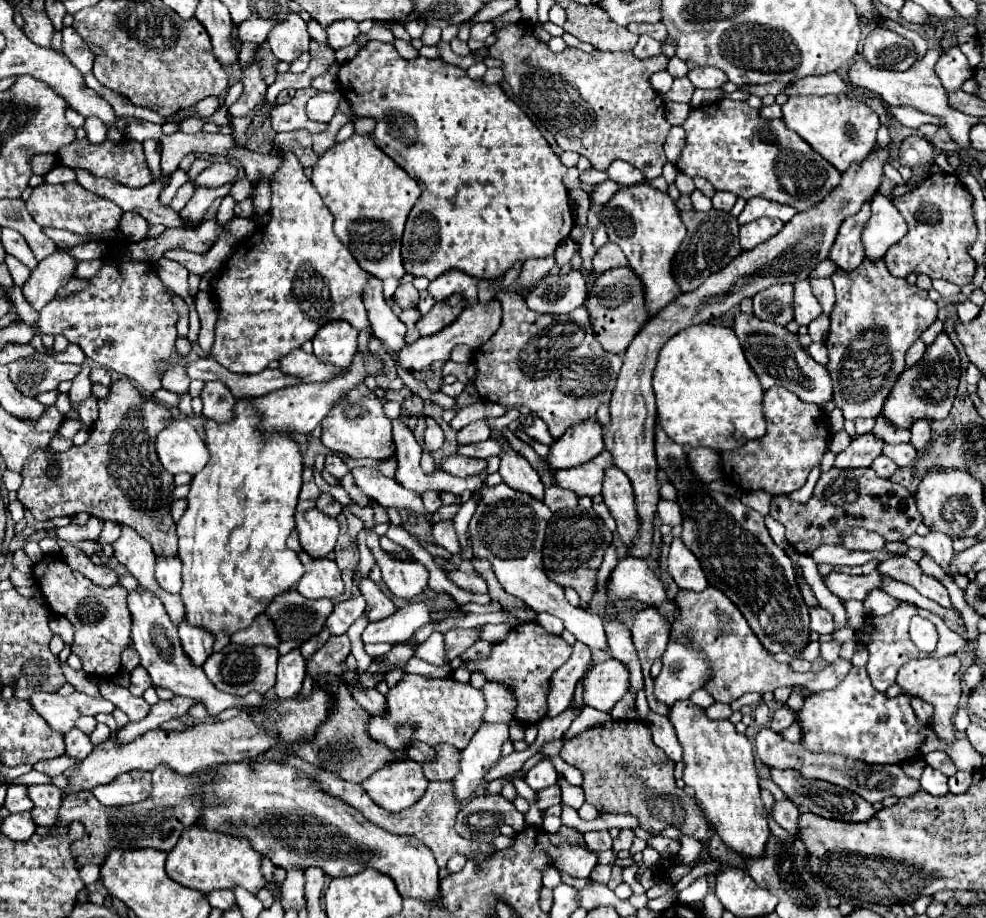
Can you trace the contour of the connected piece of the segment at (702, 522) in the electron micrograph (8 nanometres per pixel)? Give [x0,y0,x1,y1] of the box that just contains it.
[656,423,810,659]

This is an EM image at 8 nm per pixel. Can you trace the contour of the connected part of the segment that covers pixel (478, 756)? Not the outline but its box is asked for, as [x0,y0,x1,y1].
[452,723,508,803]

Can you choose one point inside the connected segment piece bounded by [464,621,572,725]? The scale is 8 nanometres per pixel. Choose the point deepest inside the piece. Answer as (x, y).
(525, 660)

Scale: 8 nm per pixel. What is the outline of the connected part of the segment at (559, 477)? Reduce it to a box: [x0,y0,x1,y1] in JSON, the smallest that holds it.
[550,451,612,497]

